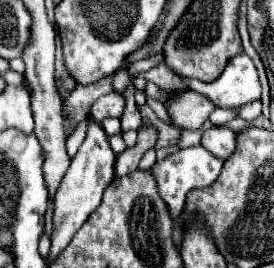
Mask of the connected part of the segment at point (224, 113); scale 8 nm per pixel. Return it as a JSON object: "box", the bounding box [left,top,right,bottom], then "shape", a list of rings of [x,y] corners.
{"box":[210,109,238,125],"shape":[[[214,109],[214,111],[210,113],[210,121],[212,121],[212,125],[226,125],[226,123],[230,123],[236,115],[238,115],[238,113],[228,113],[228,109]]]}

